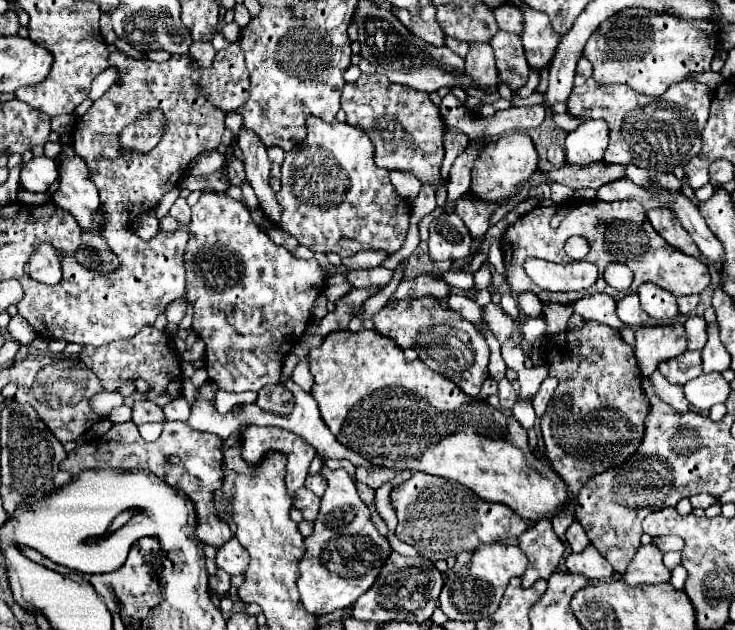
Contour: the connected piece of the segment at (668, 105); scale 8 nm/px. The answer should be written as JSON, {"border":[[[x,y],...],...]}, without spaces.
{"border":[[[593,78],[579,88],[573,88],[567,100],[567,112],[583,118],[601,118],[609,124],[607,164],[633,164],[651,168],[661,174],[671,174],[677,166],[685,166],[701,150],[701,132],[705,128],[713,90],[699,82],[679,82],[669,92],[651,98],[633,92],[627,86],[597,88]]]}

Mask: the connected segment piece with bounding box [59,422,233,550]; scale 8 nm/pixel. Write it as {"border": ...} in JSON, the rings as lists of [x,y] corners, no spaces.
{"border":[[[123,422],[123,424],[113,424],[113,428],[105,434],[95,438],[95,444],[83,444],[79,448],[75,448],[73,452],[67,454],[67,458],[59,464],[61,470],[71,472],[73,476],[81,474],[83,470],[91,470],[91,468],[117,468],[117,470],[149,470],[155,476],[159,476],[163,482],[167,482],[169,486],[181,490],[185,496],[189,496],[189,500],[193,500],[195,508],[197,508],[197,536],[213,546],[215,550],[219,550],[227,540],[233,538],[233,532],[229,530],[229,524],[223,522],[215,510],[215,500],[213,494],[215,490],[221,488],[223,484],[223,454],[221,454],[221,438],[209,432],[201,432],[201,430],[193,430],[189,428],[187,422],[165,422],[163,434],[157,442],[145,442],[139,436],[139,430],[133,422]]]}

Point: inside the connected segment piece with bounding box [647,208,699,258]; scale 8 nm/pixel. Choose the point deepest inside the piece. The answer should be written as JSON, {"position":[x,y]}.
{"position":[660,220]}

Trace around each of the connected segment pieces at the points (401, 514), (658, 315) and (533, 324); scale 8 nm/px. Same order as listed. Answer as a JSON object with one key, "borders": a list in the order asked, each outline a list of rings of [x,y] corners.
{"borders":[[[[415,472],[413,478],[397,484],[391,490],[391,506],[399,520],[395,536],[433,562],[457,556],[481,544],[505,540],[507,536],[519,538],[527,530],[527,522],[509,506],[485,502],[479,496],[471,496],[471,490],[461,484],[425,472]]],[[[643,284],[637,294],[641,298],[643,310],[651,318],[655,318],[659,322],[669,322],[669,320],[677,318],[677,314],[679,314],[677,298],[671,292],[665,292],[665,290],[657,288],[655,284]]],[[[544,316],[539,318],[524,317],[521,318],[520,322],[524,338],[530,343],[533,343],[546,333],[546,322]]]]}

